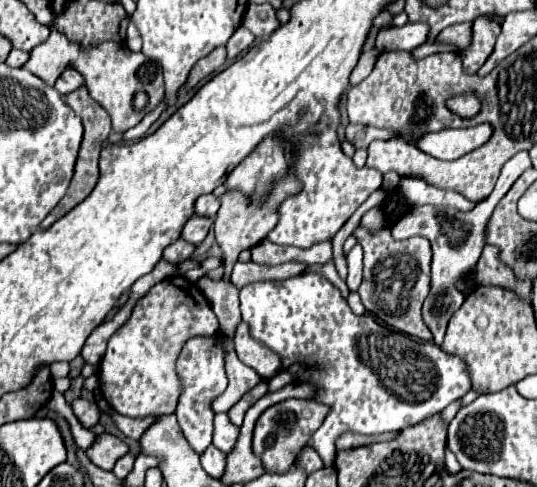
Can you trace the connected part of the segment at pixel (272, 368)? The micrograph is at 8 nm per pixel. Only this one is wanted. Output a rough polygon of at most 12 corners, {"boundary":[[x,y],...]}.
{"boundary":[[248,323],[234,333],[238,359],[262,379],[280,373],[280,355],[256,343]]}

